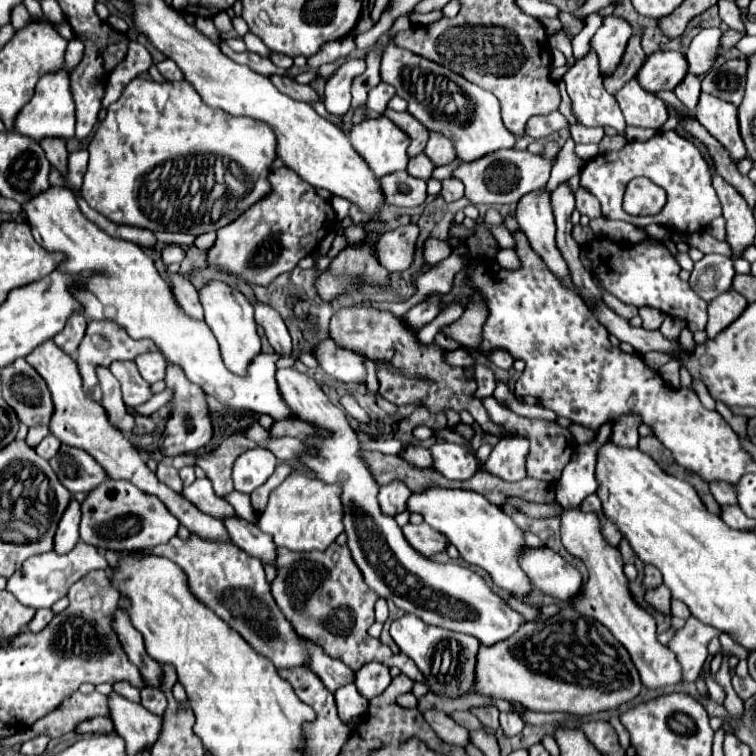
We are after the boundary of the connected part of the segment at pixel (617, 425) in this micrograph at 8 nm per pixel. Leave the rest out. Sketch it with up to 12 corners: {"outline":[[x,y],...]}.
{"outline":[[620,417],[611,441],[618,447],[638,447],[640,417]]}

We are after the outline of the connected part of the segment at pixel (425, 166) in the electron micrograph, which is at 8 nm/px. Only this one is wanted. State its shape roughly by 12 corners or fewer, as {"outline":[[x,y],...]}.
{"outline":[[420,153],[408,161],[406,173],[418,179],[430,177],[434,165]]}

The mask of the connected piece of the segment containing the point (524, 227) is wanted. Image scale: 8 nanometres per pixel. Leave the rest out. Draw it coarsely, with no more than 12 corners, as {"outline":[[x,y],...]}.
{"outline":[[550,195],[518,203],[516,219],[532,249],[564,287],[578,293],[554,241]]}

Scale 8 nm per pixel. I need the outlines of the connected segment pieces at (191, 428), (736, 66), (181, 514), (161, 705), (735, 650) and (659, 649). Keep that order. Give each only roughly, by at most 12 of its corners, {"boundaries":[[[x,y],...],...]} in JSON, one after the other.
{"boundaries":[[[168,363],[174,391],[162,455],[196,453],[212,439],[204,391]],[[746,59],[704,75],[702,91],[734,105],[744,99]],[[54,341],[26,361],[52,393],[50,433],[156,495],[188,531],[228,541],[222,521],[184,501],[84,397]],[[144,687],[142,705],[154,715],[166,709],[162,691]],[[720,635],[720,653],[736,656],[740,660],[748,657],[742,646],[730,637]],[[560,513],[562,545],[590,573],[572,601],[628,649],[646,687],[682,681],[654,617],[630,597],[598,515]]]}

